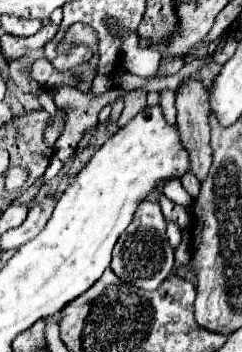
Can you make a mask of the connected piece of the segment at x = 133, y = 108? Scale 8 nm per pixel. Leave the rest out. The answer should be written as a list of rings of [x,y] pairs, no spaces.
[[[135,89],[135,91],[125,93],[125,109],[123,109],[121,117],[119,117],[119,127],[123,127],[131,117],[135,117],[135,113],[139,113],[139,111],[143,111],[147,107],[145,95],[147,93],[143,89]]]

